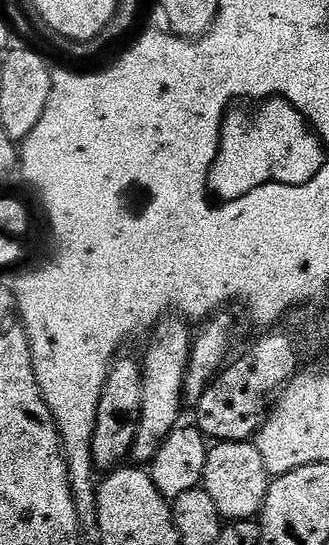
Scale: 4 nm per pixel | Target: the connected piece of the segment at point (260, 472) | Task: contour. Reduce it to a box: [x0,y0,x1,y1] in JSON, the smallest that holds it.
[202,440,269,521]

